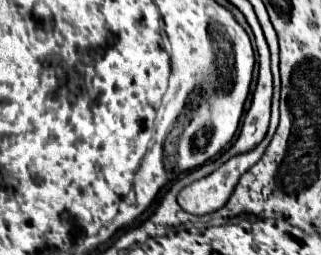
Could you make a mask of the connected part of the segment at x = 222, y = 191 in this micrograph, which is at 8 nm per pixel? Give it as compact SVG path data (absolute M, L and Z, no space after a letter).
M267 136L253 150L239 154L239 156L233 156L223 166L219 166L213 174L185 186L177 196L179 206L185 212L191 212L197 216L223 208L225 202L229 200L233 188L237 186L241 174L245 174L263 156L269 140L271 140L271 136Z

